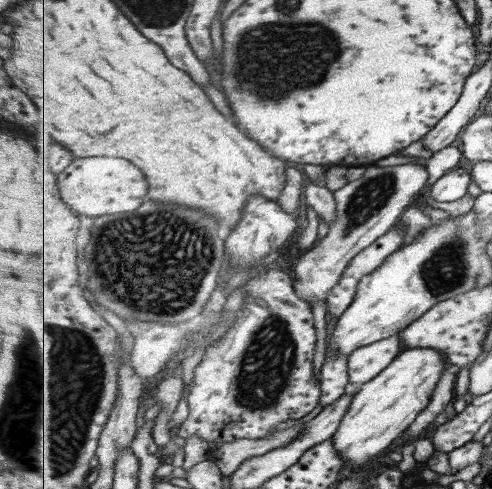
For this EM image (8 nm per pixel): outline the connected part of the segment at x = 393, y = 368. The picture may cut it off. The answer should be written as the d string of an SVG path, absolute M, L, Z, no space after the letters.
M407 347L379 376L363 385L352 396L349 411L331 438L333 444L337 444L337 452L345 458L345 463L366 466L373 456L385 453L429 407L448 367L449 360L435 348Z

